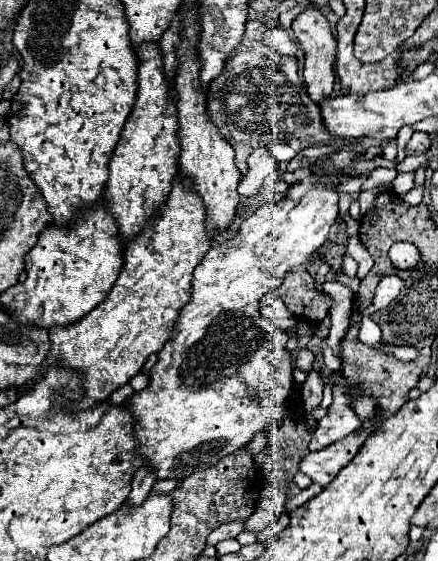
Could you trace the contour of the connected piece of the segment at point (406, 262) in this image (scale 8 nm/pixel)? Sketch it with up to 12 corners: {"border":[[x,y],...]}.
{"border":[[396,243],[390,249],[392,265],[410,269],[420,261],[412,243]]}

